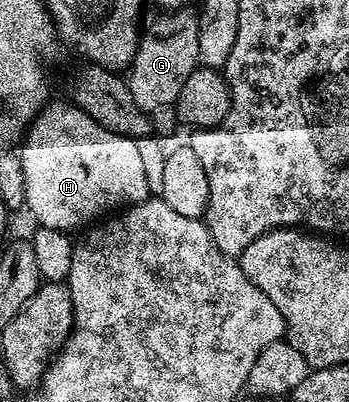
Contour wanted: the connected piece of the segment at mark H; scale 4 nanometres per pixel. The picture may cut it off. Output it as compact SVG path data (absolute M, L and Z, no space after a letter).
M71 102L54 103L40 112L18 151L22 173L26 173L27 214L32 214L41 227L73 233L114 208L129 207L149 198L136 140L104 129Z

